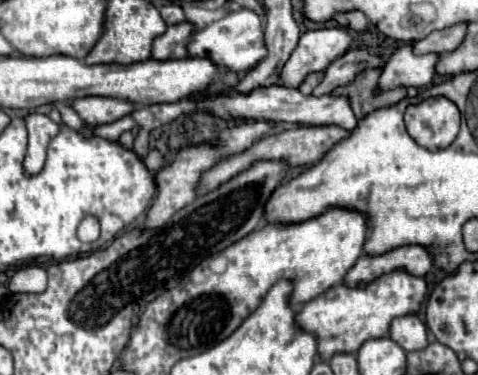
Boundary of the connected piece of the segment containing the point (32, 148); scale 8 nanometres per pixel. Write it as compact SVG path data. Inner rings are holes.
M32 113L26 117L26 127L28 127L28 155L24 159L24 169L28 175L36 175L44 165L42 155L46 153L50 139L58 135L60 125L46 115Z

